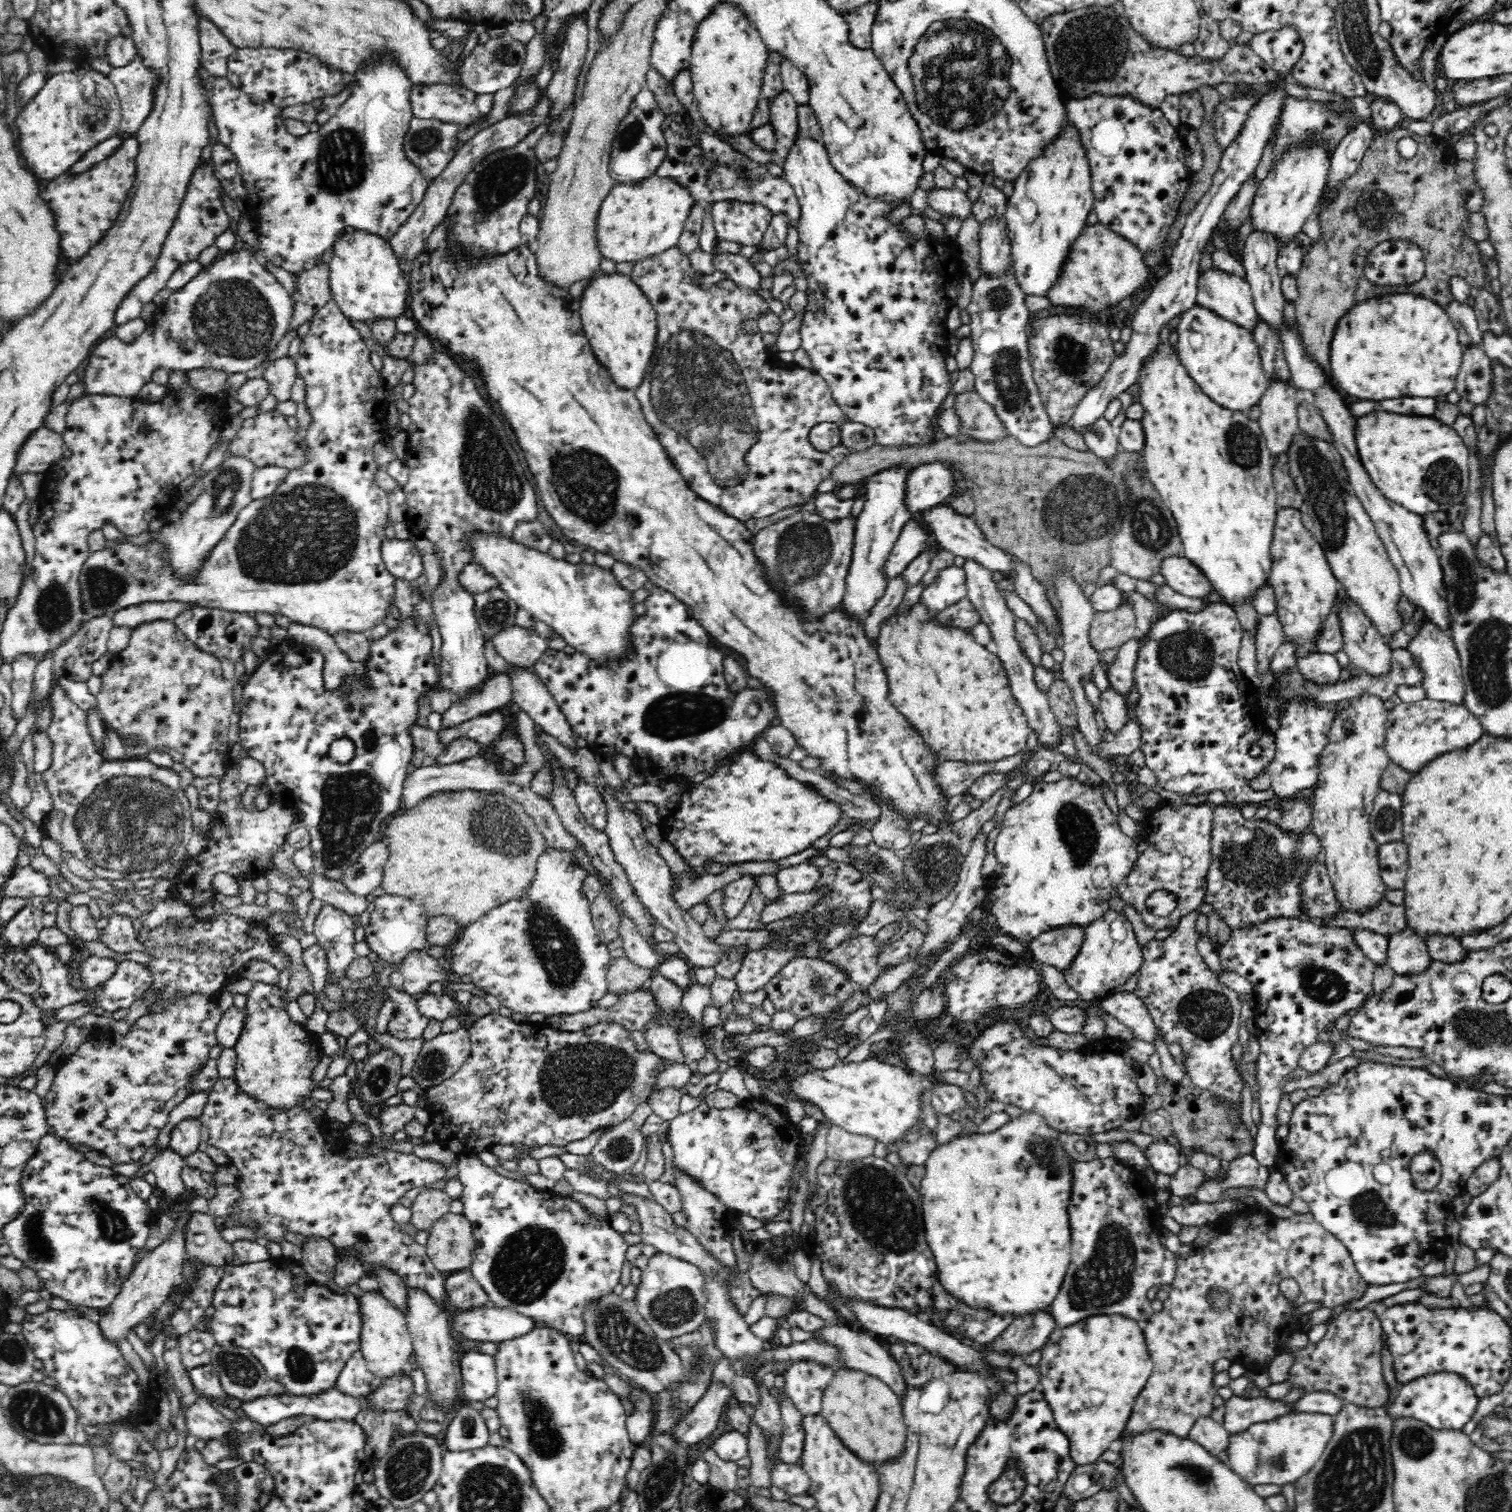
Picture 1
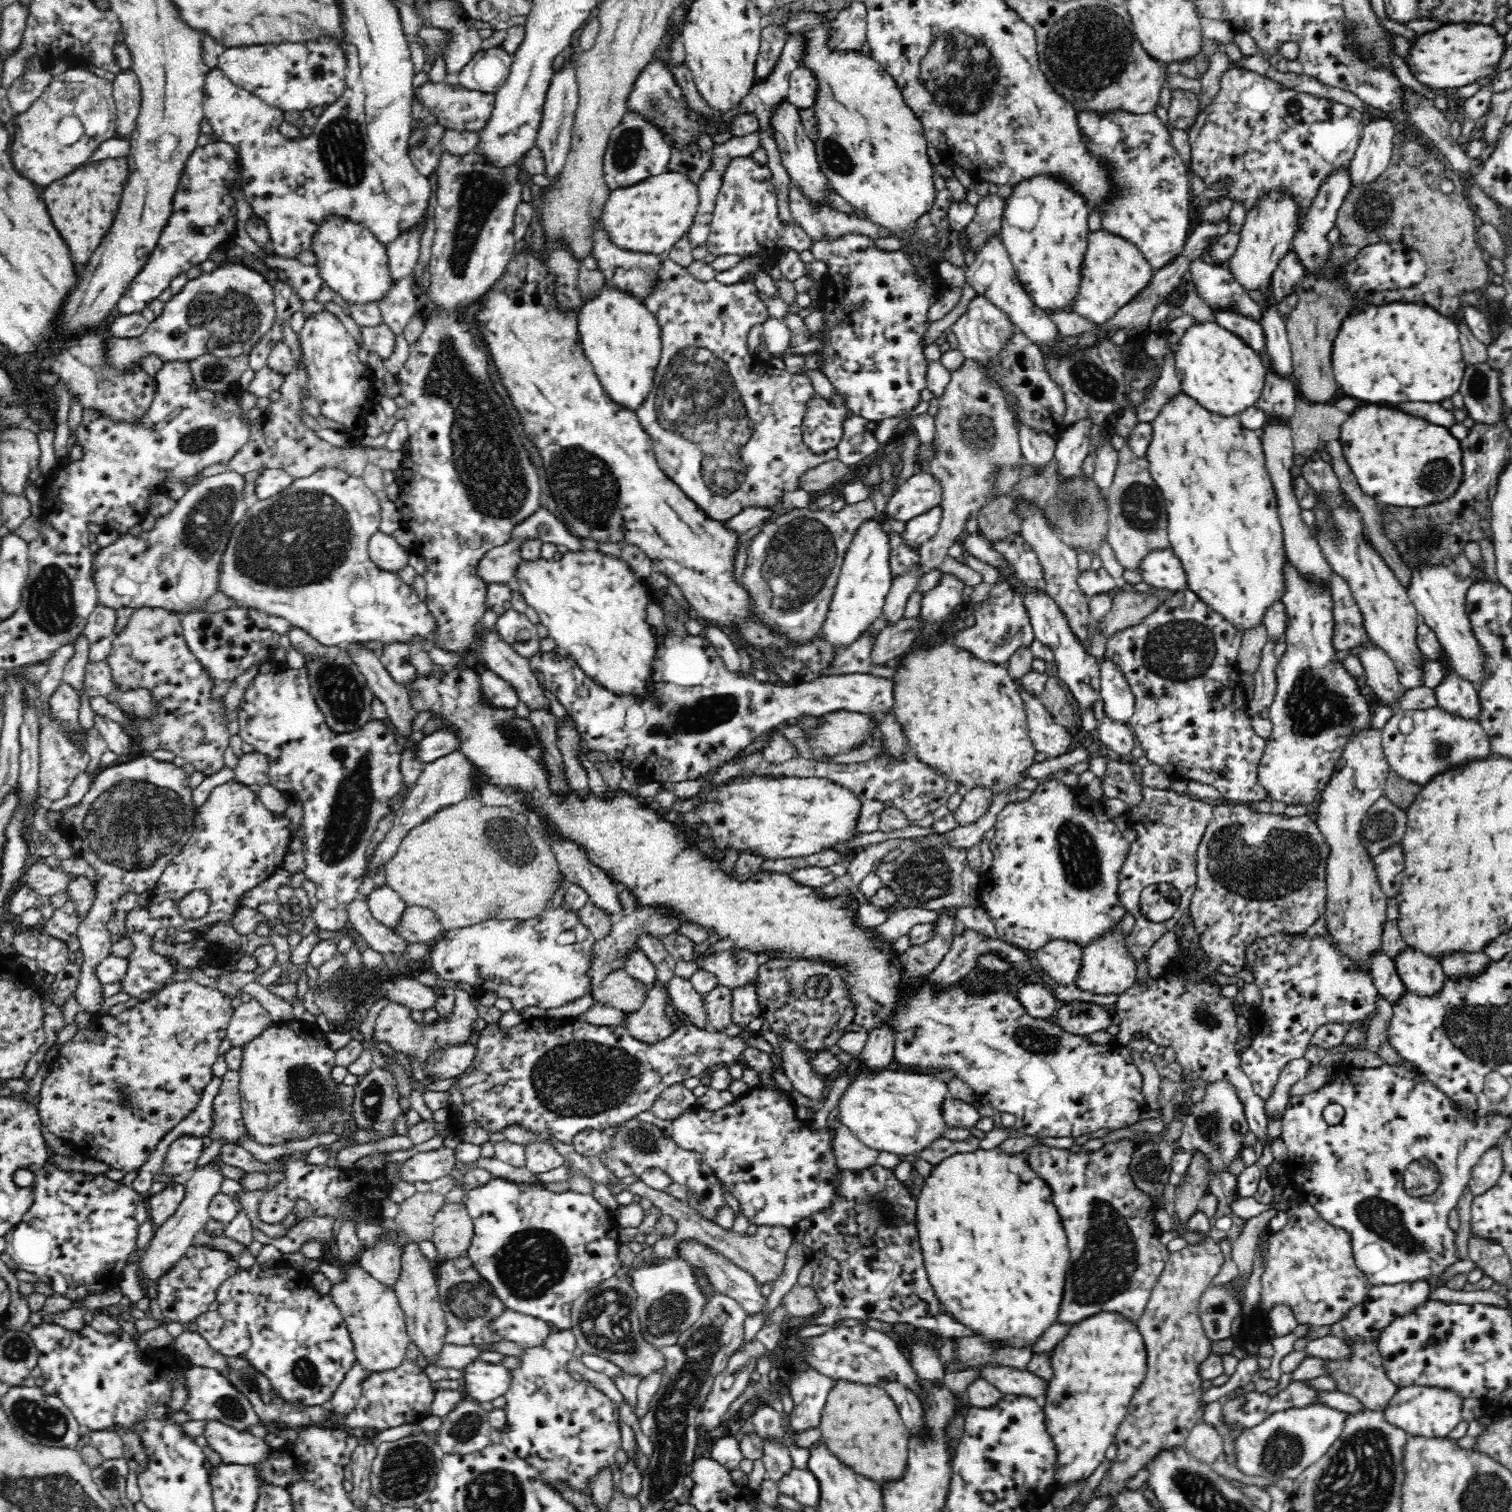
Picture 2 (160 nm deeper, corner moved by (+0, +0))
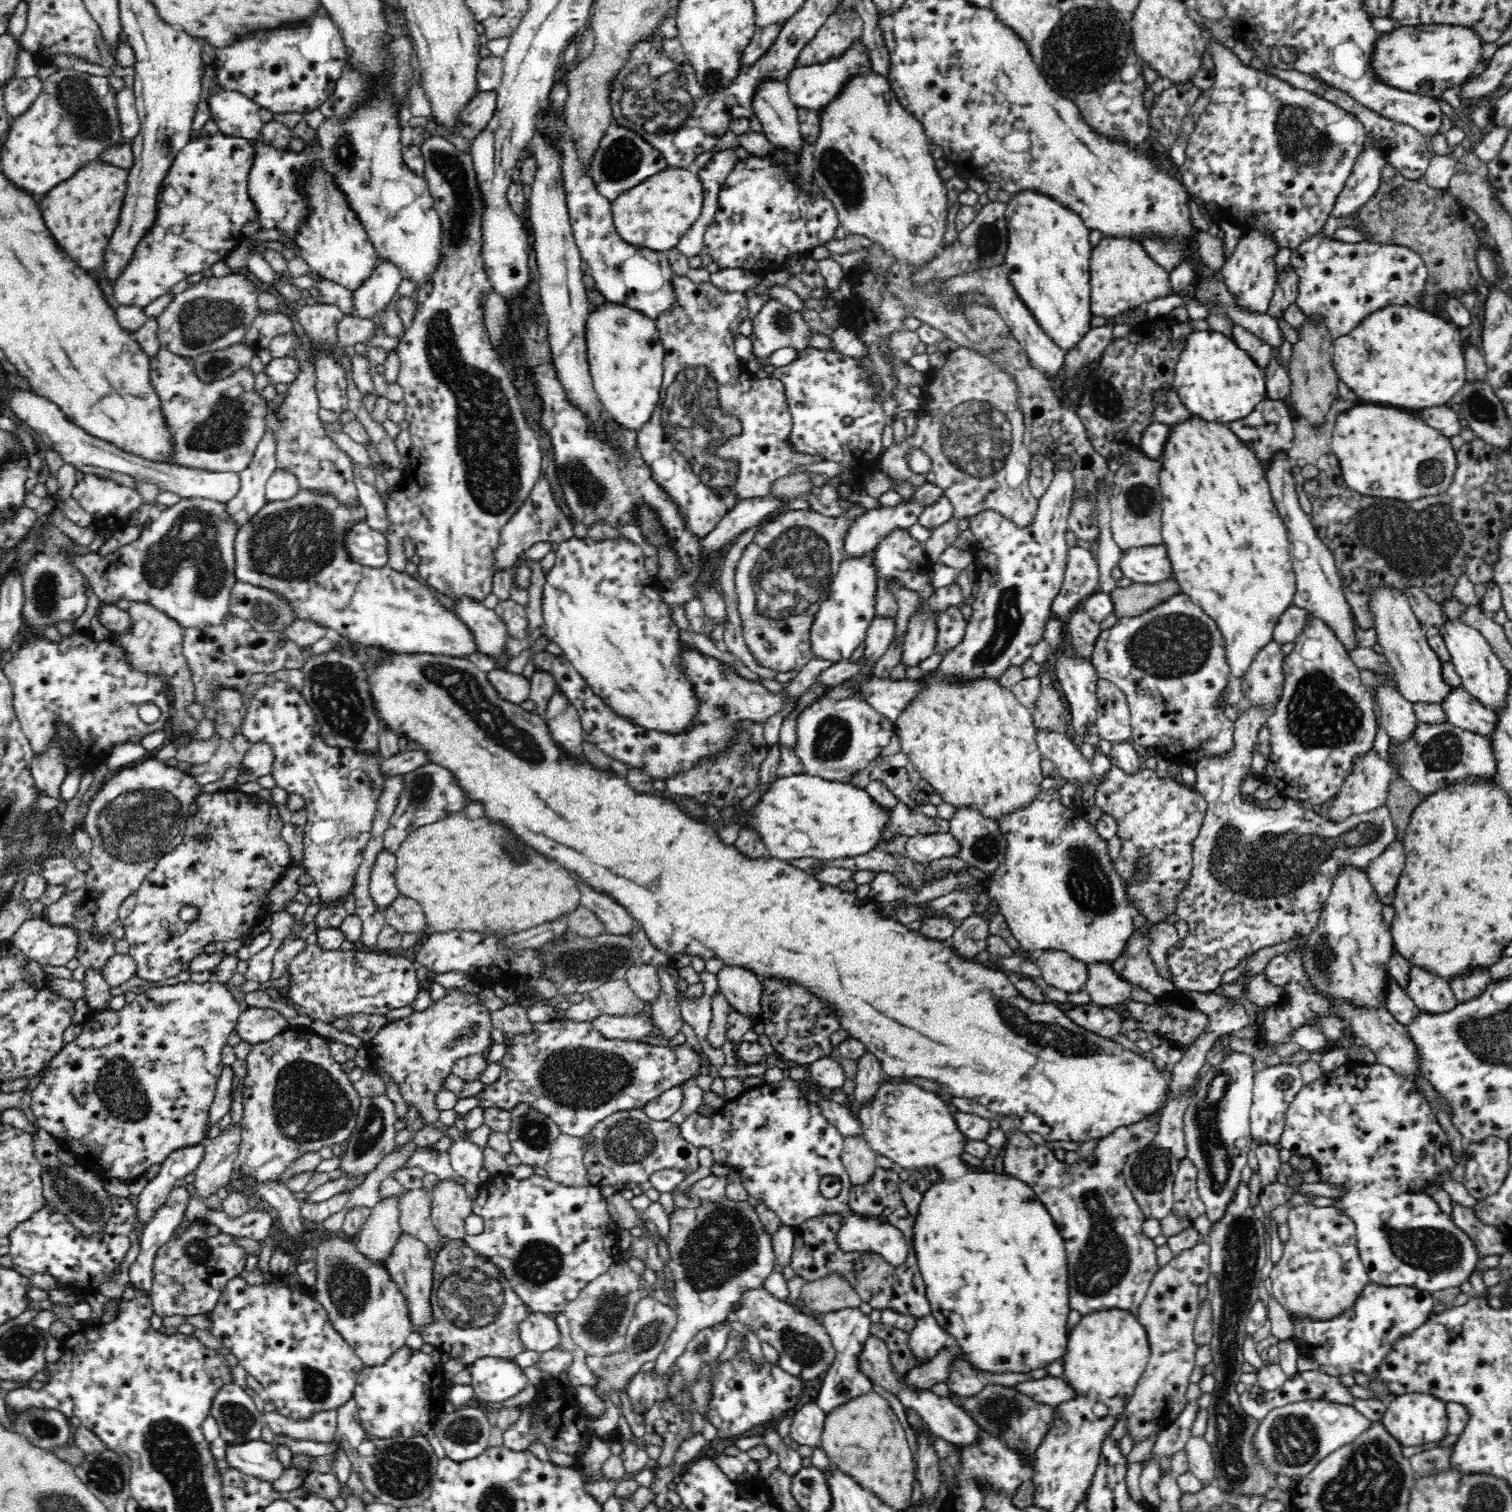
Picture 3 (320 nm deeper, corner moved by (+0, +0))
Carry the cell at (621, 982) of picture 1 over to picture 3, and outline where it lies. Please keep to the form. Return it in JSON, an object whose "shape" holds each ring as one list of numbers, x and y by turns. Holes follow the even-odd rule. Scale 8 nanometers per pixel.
{"shape":[[626,979,603,983,588,996,604,1015,638,1014,648,1010,647,1003,634,993]]}

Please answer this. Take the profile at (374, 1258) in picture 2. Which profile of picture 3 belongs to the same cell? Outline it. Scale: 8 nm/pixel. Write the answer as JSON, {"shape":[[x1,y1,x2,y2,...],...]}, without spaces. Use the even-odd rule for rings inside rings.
{"shape":[[398,1198,381,1199,368,1216,355,1238,357,1251,368,1261,387,1269,392,1248,398,1244,403,1230,398,1220]]}

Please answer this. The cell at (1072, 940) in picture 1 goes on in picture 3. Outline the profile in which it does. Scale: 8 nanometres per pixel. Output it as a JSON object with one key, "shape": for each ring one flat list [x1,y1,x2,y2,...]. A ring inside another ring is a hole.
{"shape":[[1058,949,1041,951,1033,957,1040,968,1040,978,1043,978,1047,985,1066,994,1077,993,1084,989,1088,978,1088,968,1084,961]]}

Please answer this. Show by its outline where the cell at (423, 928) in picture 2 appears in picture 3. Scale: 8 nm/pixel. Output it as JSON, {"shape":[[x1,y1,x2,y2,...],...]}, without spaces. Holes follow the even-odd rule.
{"shape":[[401,896,386,910,385,924,400,934,418,934,427,936,431,930,426,921,424,909,419,902]]}

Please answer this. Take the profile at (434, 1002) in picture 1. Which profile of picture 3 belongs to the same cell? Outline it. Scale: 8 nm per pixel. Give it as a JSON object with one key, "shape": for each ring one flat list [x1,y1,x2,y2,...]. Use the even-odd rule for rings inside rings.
{"shape":[[317,943,305,946,302,952,296,954,288,964,288,974,290,984,288,985,288,997,293,1001,293,1005,301,1010,302,1015,306,1015,309,1022,320,1021,330,1024,334,1018,346,1016,346,1014,386,1015,391,1010,412,1006,420,994,422,986,416,976,416,964,402,955,363,950,357,947,352,950,322,950]]}

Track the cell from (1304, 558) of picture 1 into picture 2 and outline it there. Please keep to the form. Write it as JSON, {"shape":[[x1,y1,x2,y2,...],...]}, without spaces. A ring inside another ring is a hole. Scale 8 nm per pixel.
{"shape":[[1288,555,1282,568,1282,577,1284,577,1284,590,1279,601,1284,605,1287,616,1286,632,1282,641,1288,648,1279,658,1279,665,1276,668,1276,692,1271,705,1267,708,1273,728,1266,739,1266,750,1257,768,1257,780,1258,785,1269,792,1270,800,1286,804,1292,802,1307,804,1313,802,1328,784,1329,774,1333,771,1345,741,1343,736,1370,725,1372,716,1370,703,1366,696,1360,693,1356,677,1334,657,1336,652,1332,647,1335,625,1334,599,1328,581,1307,579,1307,576,1301,574,1299,568,1291,562]]}

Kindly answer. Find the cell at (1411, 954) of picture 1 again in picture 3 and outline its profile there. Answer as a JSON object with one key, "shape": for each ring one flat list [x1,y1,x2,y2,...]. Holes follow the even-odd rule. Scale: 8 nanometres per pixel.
{"shape":[[1416,964,1410,967,1405,990,1422,1012,1450,1012,1460,1002,1456,999,1447,977,1439,976]]}

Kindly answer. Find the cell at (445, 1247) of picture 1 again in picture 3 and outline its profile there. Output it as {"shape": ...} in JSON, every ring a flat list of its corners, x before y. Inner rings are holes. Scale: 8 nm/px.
{"shape":[[441,1182,432,1187,431,1217,439,1235,449,1240,466,1238,464,1220,472,1214,470,1196,455,1182]]}

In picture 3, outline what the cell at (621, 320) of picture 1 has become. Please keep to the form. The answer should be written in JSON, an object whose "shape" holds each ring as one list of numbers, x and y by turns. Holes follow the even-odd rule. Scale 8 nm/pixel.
{"shape":[[598,303,585,322,589,373,599,401,616,421,639,432,659,399,664,347,656,321,620,303]]}

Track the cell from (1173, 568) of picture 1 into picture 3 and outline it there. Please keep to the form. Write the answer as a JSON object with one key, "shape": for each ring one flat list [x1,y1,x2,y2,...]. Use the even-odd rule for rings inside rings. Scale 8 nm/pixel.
{"shape":[[1164,545,1132,548,1121,557,1119,567,1123,576,1134,583,1158,584,1162,580,1175,579,1168,549]]}

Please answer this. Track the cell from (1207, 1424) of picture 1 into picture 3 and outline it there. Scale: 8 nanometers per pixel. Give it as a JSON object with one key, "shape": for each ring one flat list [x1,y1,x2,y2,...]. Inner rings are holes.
{"shape":[[1191,1435,1185,1444,1184,1453,1188,1459,1188,1470,1205,1486,1215,1478,1215,1461,1212,1447,1205,1435]]}

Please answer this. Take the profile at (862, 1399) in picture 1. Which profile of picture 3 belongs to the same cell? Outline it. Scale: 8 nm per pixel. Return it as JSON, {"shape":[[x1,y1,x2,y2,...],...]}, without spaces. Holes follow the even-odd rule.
{"shape":[[868,1391,846,1399,825,1413,821,1447,834,1467,875,1492,885,1504,899,1511,912,1505,916,1457,908,1447,904,1426,882,1394]]}

